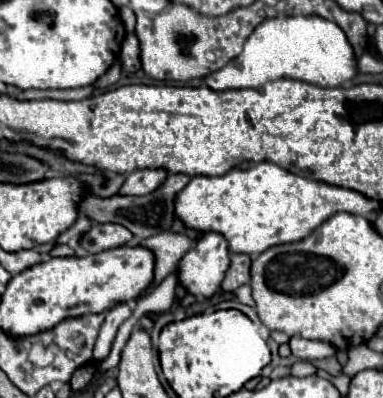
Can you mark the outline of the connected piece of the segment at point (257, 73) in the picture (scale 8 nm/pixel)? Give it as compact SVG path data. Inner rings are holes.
M275 17L265 19L245 39L243 51L221 73L215 71L205 77L205 83L215 89L261 89L267 81L275 79L299 79L317 87L339 87L357 75L357 59L345 31L323 17Z

